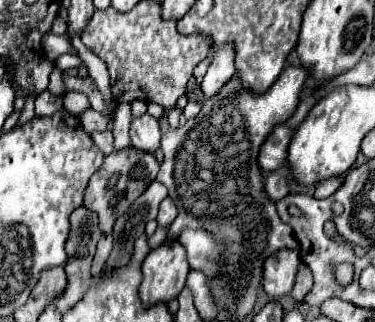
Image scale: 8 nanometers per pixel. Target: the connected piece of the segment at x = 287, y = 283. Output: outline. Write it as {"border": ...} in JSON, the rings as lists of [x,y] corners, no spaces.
{"border":[[[277,250],[277,254],[271,254],[265,260],[263,266],[263,290],[271,298],[279,298],[291,292],[295,284],[295,274],[301,264],[299,250]]]}

